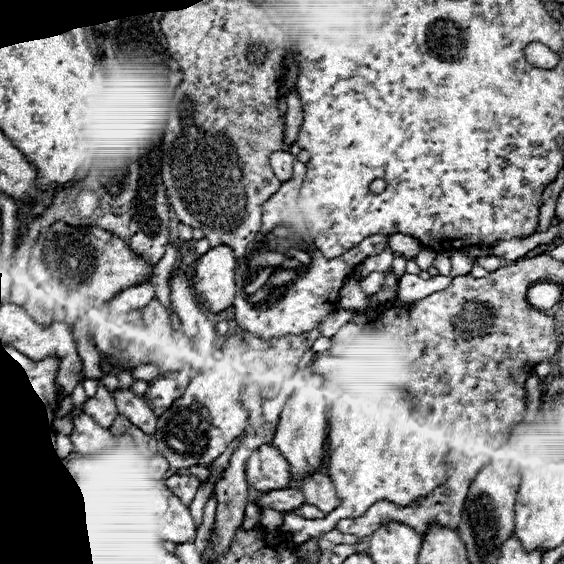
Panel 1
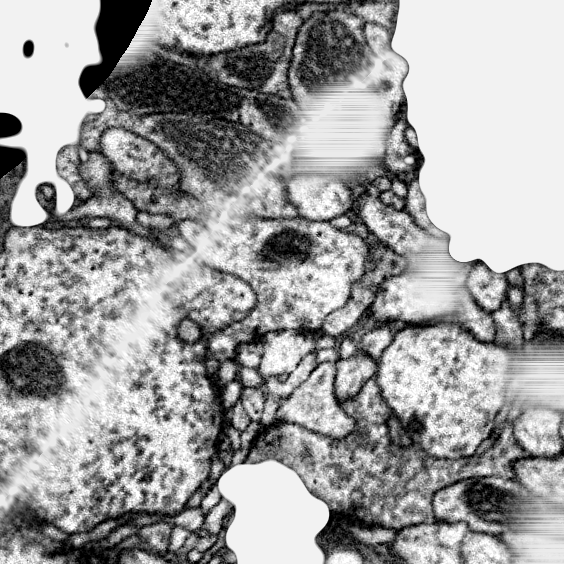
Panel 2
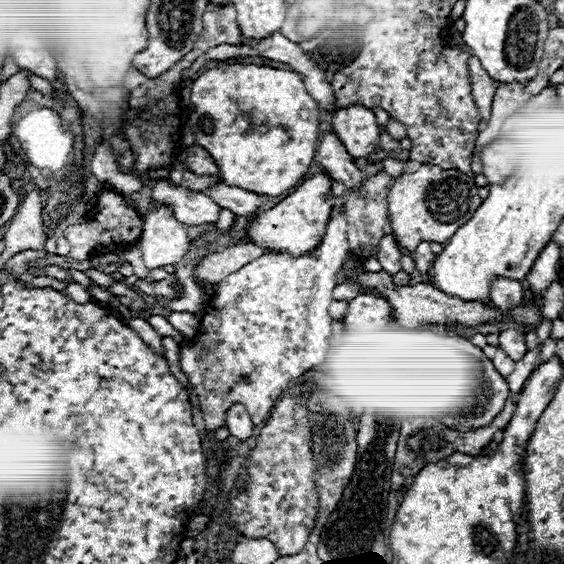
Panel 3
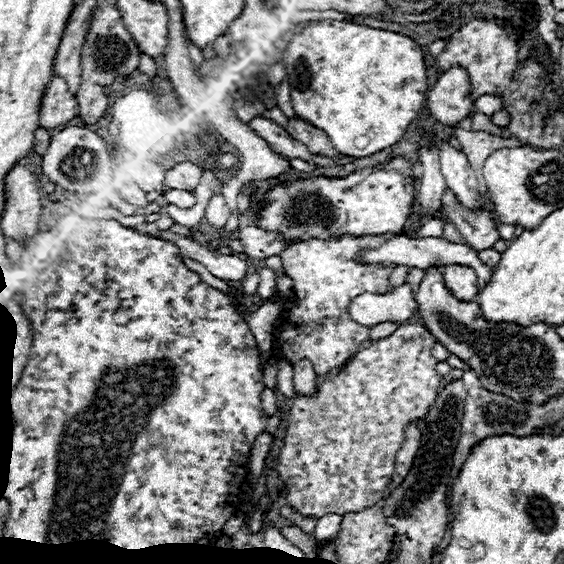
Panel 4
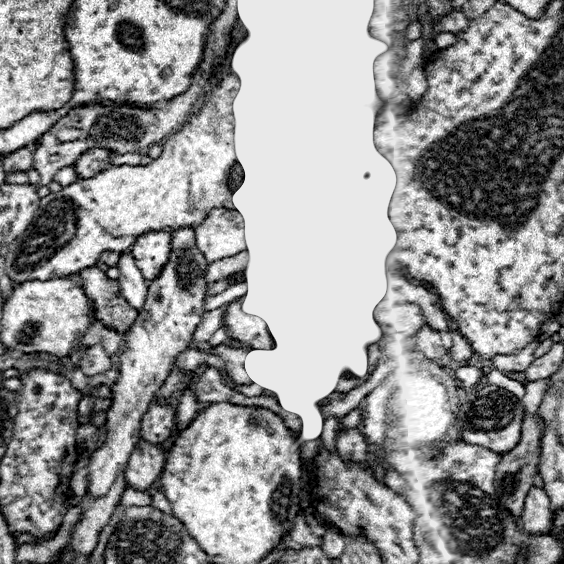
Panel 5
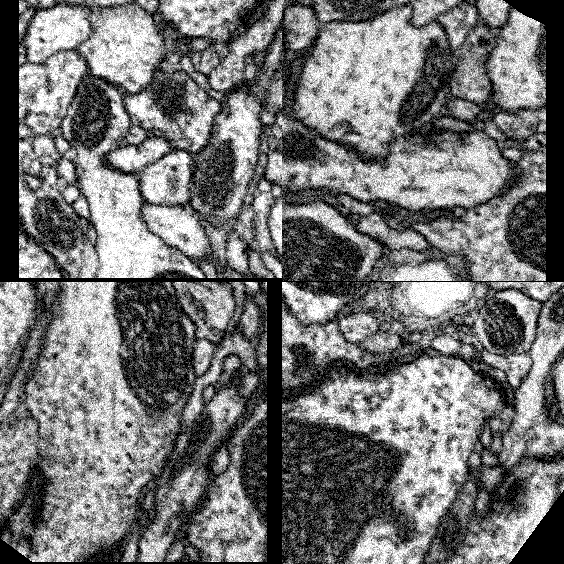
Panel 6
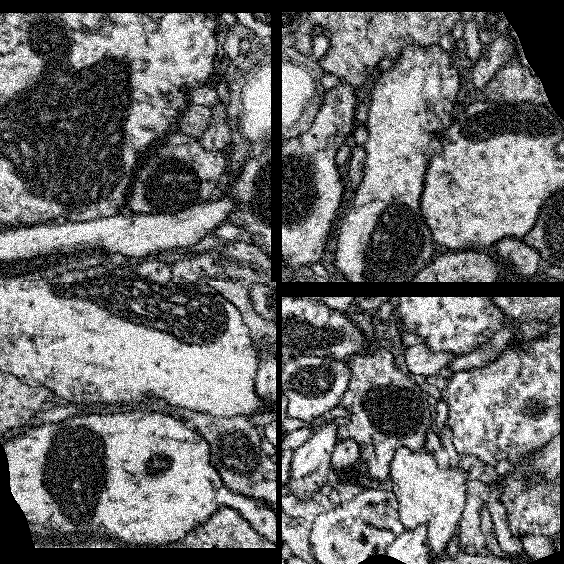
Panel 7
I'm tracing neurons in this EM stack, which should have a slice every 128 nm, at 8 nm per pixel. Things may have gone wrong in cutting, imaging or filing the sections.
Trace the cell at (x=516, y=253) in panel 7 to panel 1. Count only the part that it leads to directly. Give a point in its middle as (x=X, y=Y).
(x=267, y=469)

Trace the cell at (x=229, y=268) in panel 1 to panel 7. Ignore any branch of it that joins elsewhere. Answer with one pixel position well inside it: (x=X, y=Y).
(x=313, y=387)

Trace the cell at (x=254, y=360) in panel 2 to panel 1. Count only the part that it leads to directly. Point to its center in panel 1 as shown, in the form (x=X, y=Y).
(x=371, y=283)

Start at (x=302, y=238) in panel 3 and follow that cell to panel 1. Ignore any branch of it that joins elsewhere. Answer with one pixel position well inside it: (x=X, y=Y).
(x=299, y=436)

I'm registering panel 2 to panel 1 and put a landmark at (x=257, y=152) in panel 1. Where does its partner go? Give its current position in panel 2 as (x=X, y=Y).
(x=188, y=201)

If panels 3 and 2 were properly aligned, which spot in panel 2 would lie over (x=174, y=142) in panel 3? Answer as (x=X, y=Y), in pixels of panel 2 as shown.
(x=395, y=445)

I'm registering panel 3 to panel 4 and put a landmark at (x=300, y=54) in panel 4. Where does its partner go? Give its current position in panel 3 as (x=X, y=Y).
(x=201, y=94)

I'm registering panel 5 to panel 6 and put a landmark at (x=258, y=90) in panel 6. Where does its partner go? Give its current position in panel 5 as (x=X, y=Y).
(x=142, y=376)

